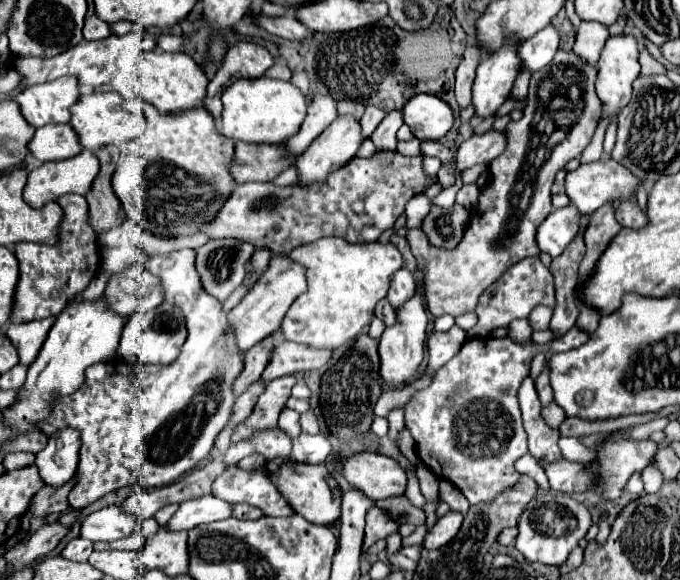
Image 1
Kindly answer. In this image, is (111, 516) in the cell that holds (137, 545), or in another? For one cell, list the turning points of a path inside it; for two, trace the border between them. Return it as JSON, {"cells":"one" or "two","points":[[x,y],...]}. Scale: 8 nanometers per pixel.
{"cells":"two","points":[[94,542],[116,541],[117,539],[122,539],[124,536],[131,535],[131,533],[134,533],[139,528]]}

